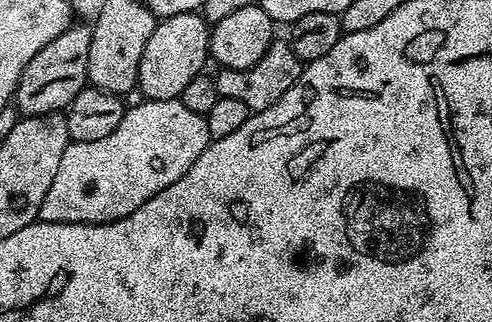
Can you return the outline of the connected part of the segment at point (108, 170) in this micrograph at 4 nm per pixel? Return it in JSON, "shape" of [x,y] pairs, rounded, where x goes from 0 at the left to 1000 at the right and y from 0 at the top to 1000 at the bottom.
{"shape":[[[368,307],[350,314],[283,311],[283,326],[264,326],[244,370],[244,394],[228,407],[211,432],[187,432],[187,444],[144,438],[142,453],[122,481],[122,522],[114,531],[114,556],[106,556],[106,581],[98,581],[98,606],[89,606],[89,630],[81,630],[79,677],[106,693],[171,693],[173,699],[209,699],[236,680],[252,680],[268,668],[309,606],[333,593],[366,543],[407,494],[431,435],[423,407],[423,382],[413,354],[382,345]]]}

